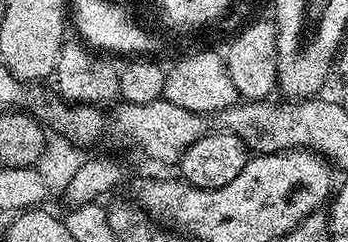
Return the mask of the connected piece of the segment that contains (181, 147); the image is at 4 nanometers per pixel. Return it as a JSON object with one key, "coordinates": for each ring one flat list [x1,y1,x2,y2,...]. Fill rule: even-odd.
{"coordinates":[[164,99,133,105,121,103,113,111,109,117,109,125,113,128,114,135,123,144,133,144,135,148,142,149,147,156,154,157,157,161,180,162,183,151,187,151,187,147,191,147,195,139,211,131,208,116,195,111,183,111,183,107,175,107,175,103]]}

